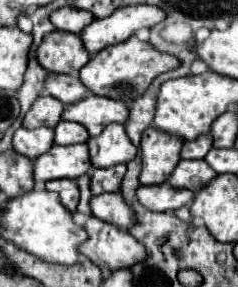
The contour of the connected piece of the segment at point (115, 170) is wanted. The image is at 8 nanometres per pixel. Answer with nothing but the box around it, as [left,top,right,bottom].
[89,165,125,195]

